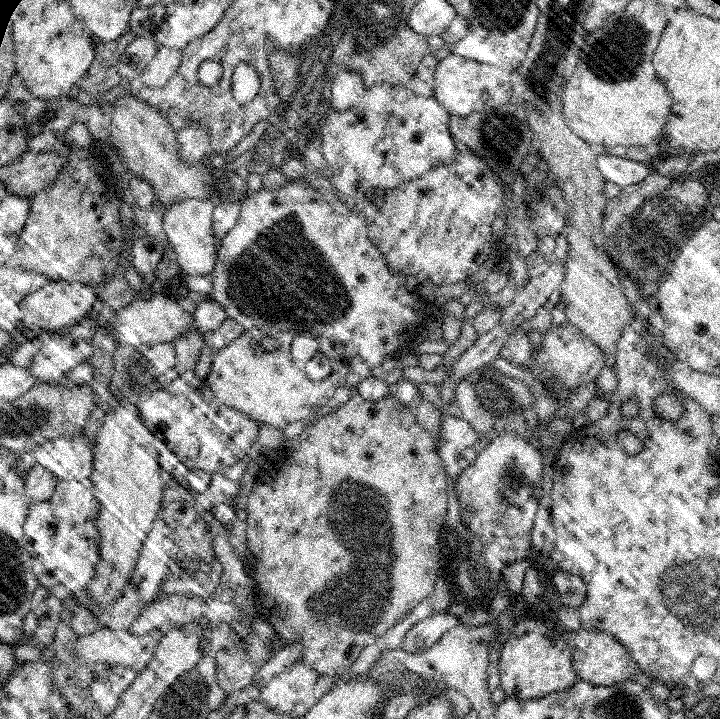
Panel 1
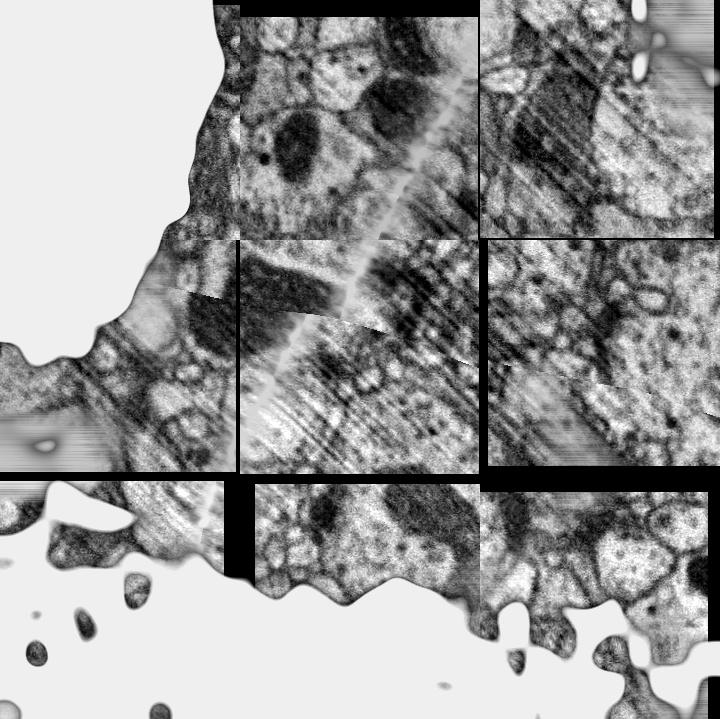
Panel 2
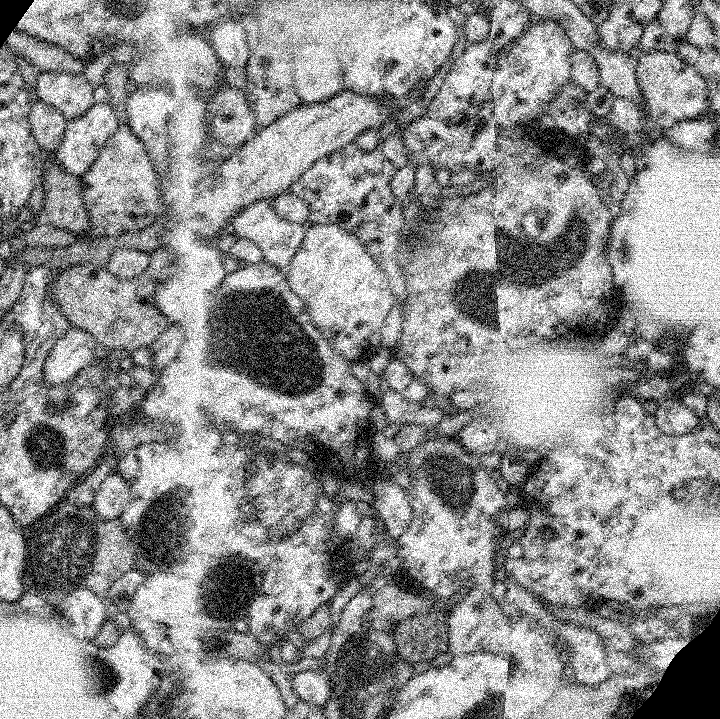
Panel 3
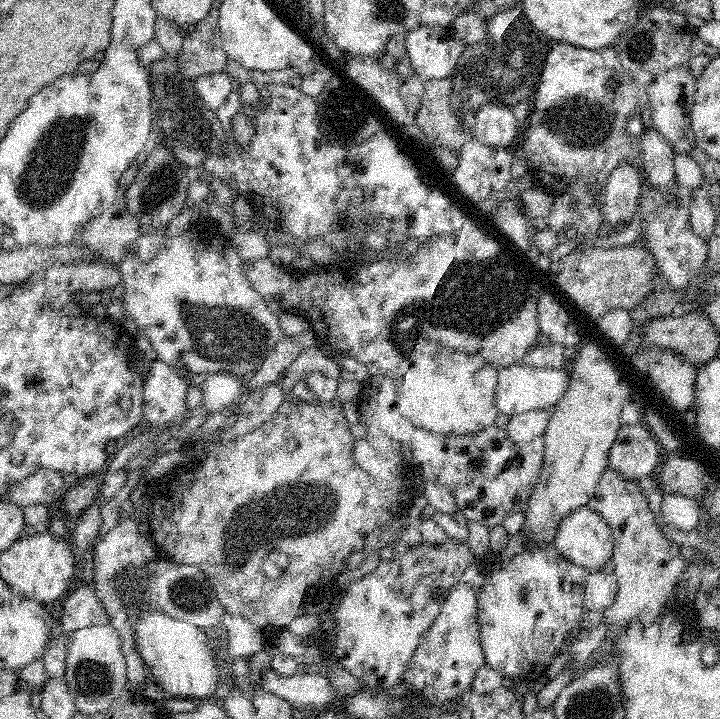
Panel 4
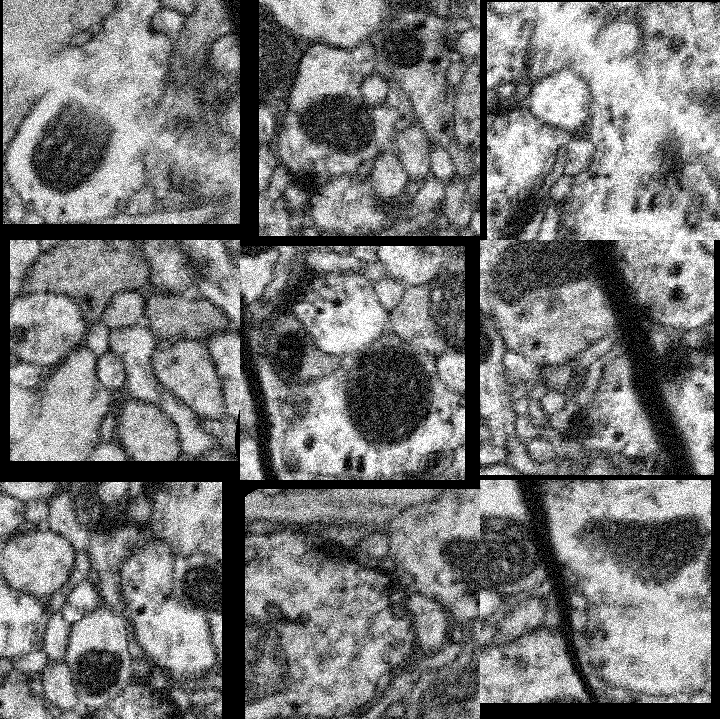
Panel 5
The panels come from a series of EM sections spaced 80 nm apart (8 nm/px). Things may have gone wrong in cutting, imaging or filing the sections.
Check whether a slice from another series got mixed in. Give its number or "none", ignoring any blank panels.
none

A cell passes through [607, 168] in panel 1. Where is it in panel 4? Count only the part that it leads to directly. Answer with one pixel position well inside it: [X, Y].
[215, 89]

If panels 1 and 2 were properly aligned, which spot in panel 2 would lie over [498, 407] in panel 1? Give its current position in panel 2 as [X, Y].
[523, 333]

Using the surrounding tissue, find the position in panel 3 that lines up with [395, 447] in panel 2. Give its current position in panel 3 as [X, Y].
[456, 333]

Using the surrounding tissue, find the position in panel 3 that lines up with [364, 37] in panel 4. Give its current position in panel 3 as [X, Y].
[132, 667]

